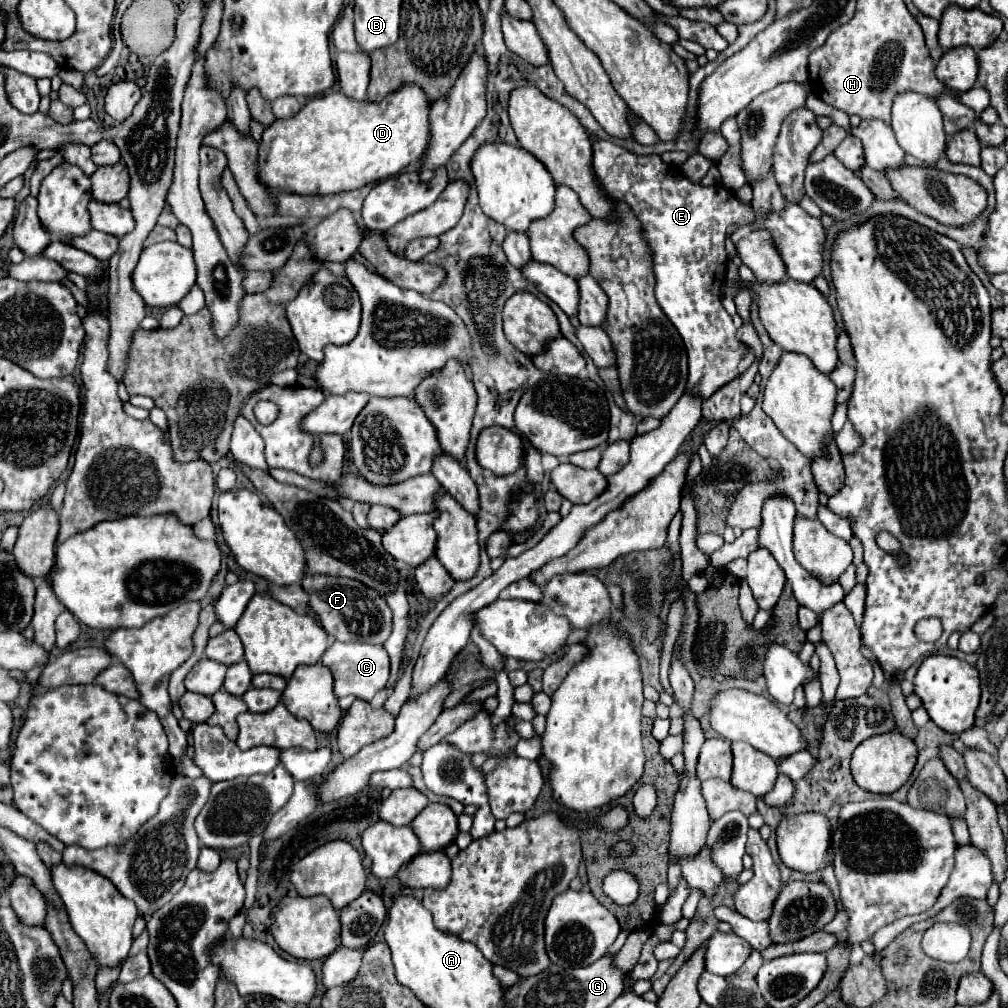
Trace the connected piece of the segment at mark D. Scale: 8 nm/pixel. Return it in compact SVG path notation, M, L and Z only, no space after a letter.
M416 84L402 86L382 102L356 102L342 92L312 98L296 116L266 126L258 148L258 180L268 190L326 196L396 176L422 158L430 136L428 112L428 100Z

